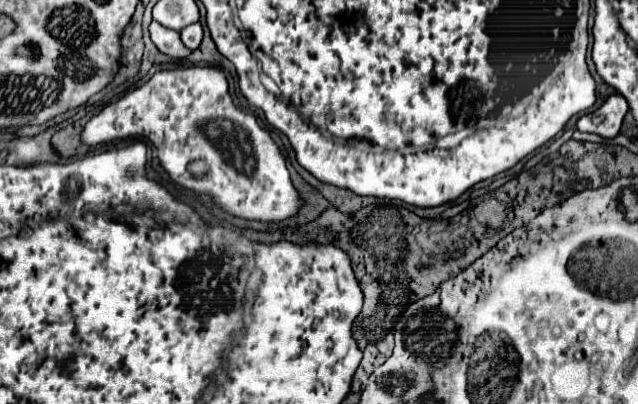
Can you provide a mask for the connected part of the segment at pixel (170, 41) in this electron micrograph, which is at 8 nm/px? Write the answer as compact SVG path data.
M151 22L149 26L149 32L151 32L151 40L153 44L157 46L157 50L161 54L167 54L175 60L181 60L181 58L187 58L191 52L187 50L187 46L183 46L181 38L179 38L179 32L175 30L169 30L157 22Z

